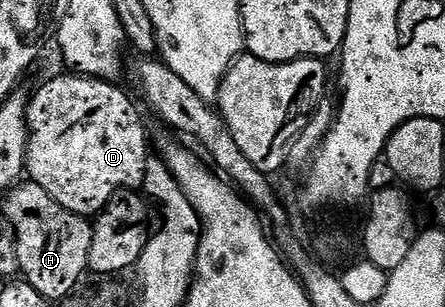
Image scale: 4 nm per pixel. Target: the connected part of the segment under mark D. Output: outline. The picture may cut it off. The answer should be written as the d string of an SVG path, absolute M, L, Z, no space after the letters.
M66 75L41 85L30 97L25 172L53 202L78 216L94 218L113 194L142 185L149 159L147 128L118 83Z

